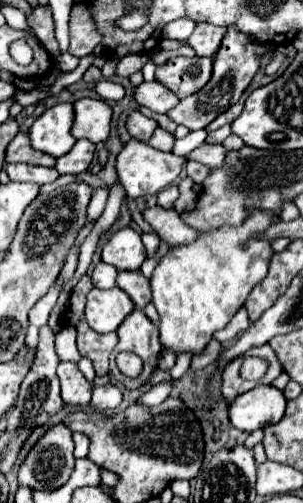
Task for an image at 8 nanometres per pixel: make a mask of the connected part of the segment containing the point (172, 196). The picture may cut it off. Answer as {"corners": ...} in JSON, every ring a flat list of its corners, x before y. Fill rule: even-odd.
{"corners":[[171,185,171,187,163,189,163,191,157,195,157,203,159,203,161,207,173,207,173,203,177,201,177,197,179,197,179,189,177,189,175,185]]}

